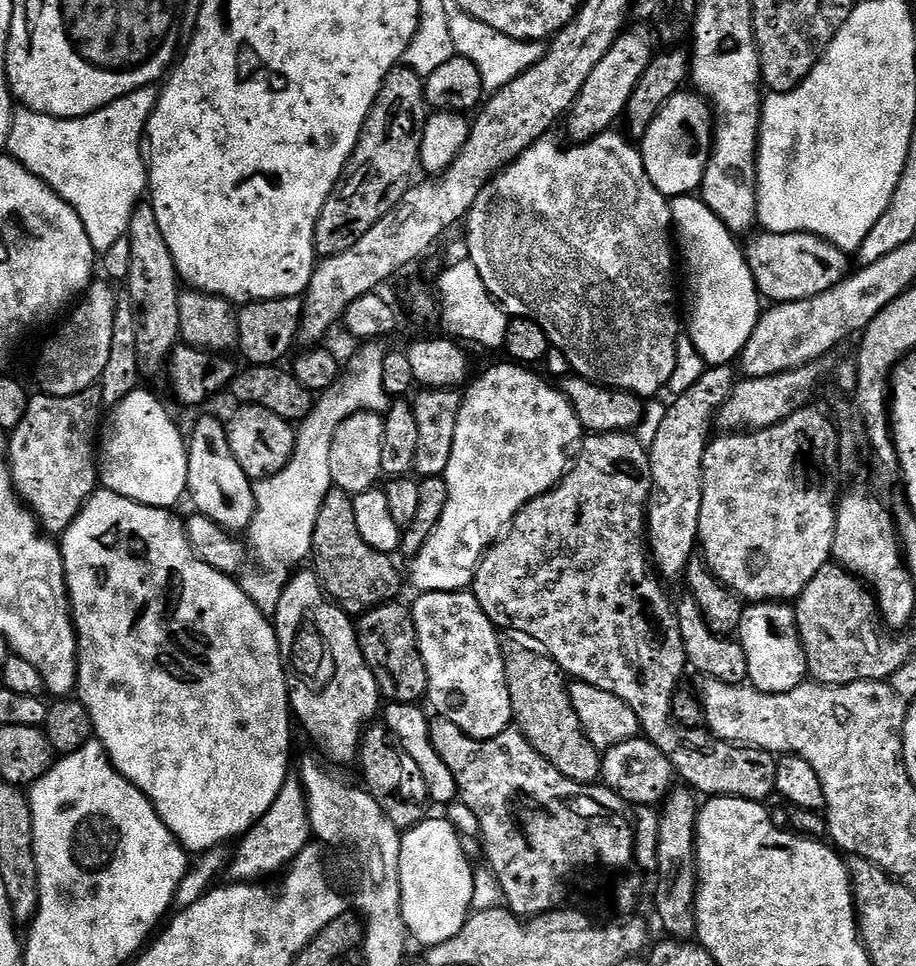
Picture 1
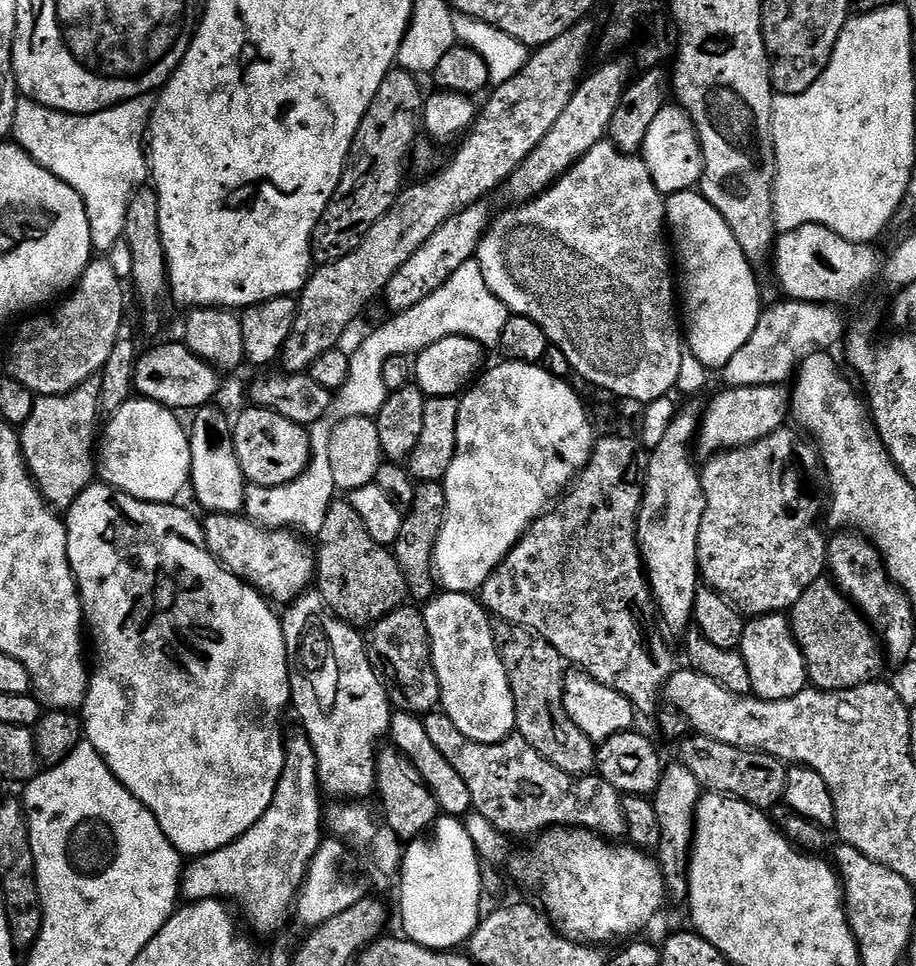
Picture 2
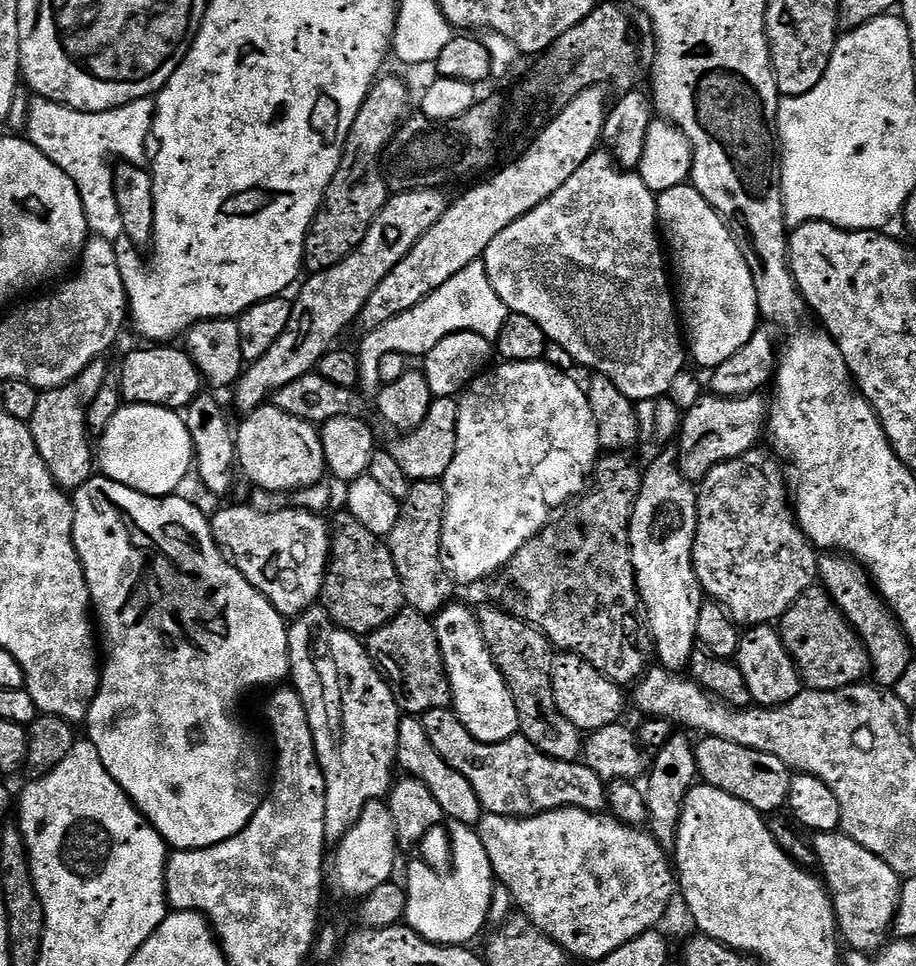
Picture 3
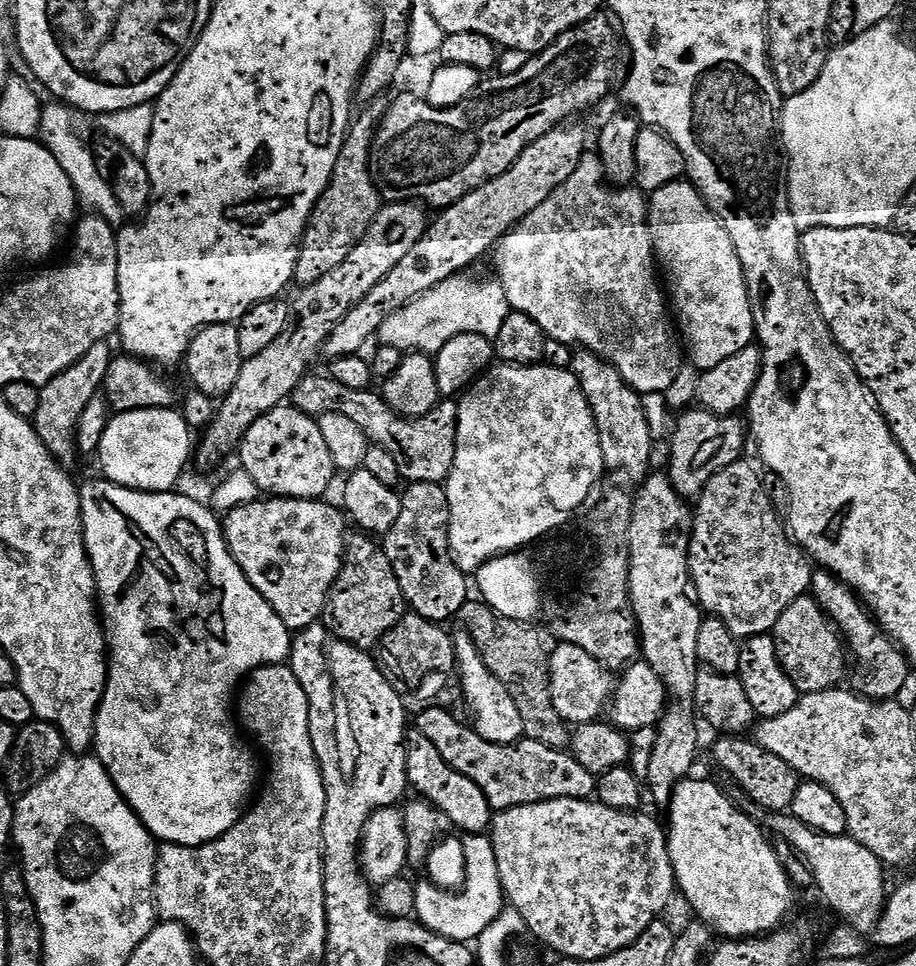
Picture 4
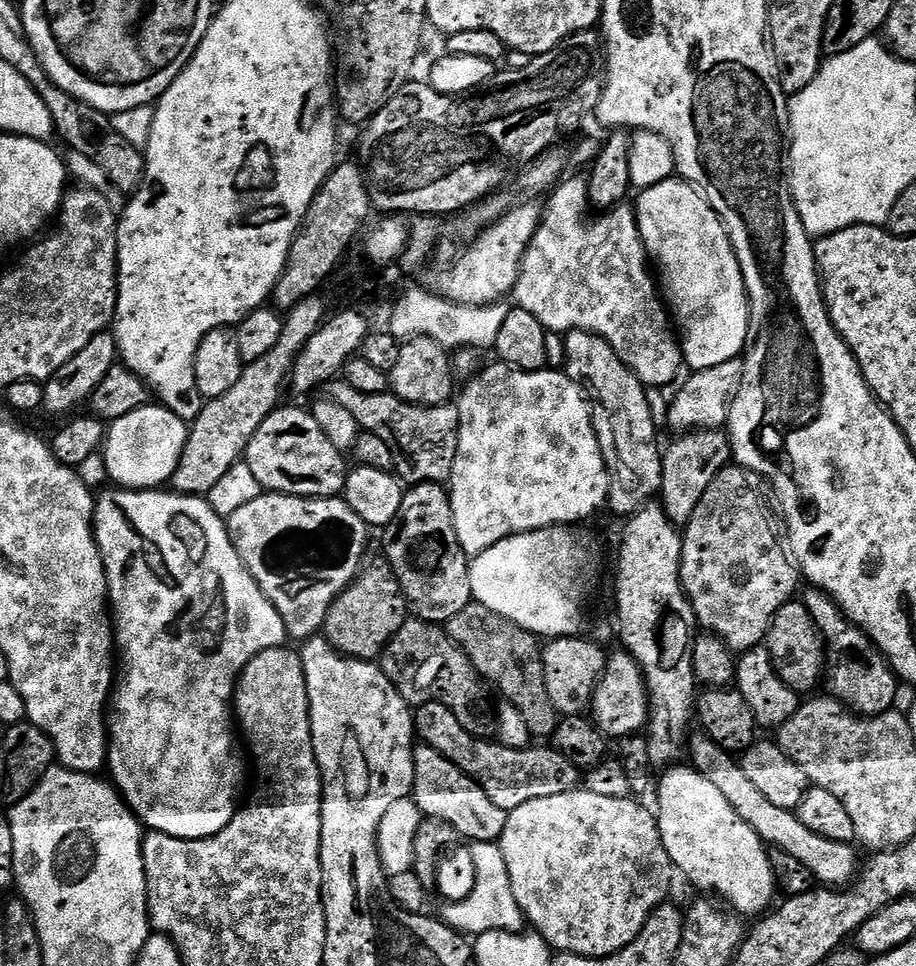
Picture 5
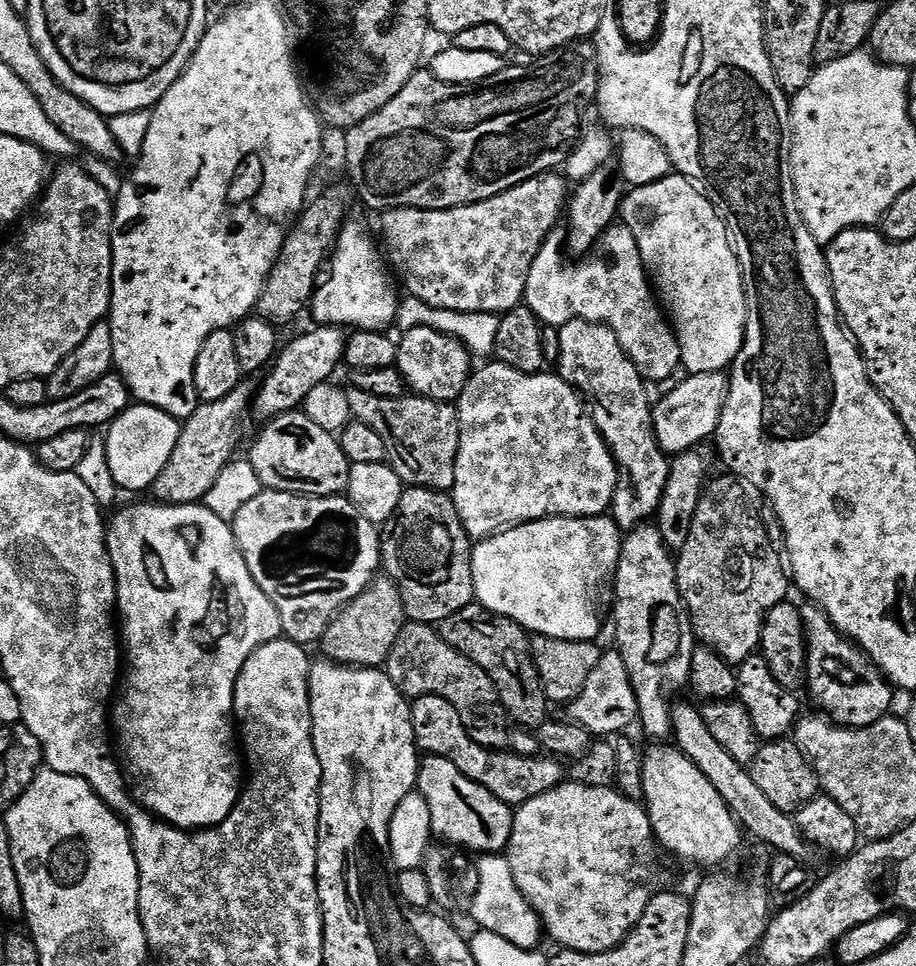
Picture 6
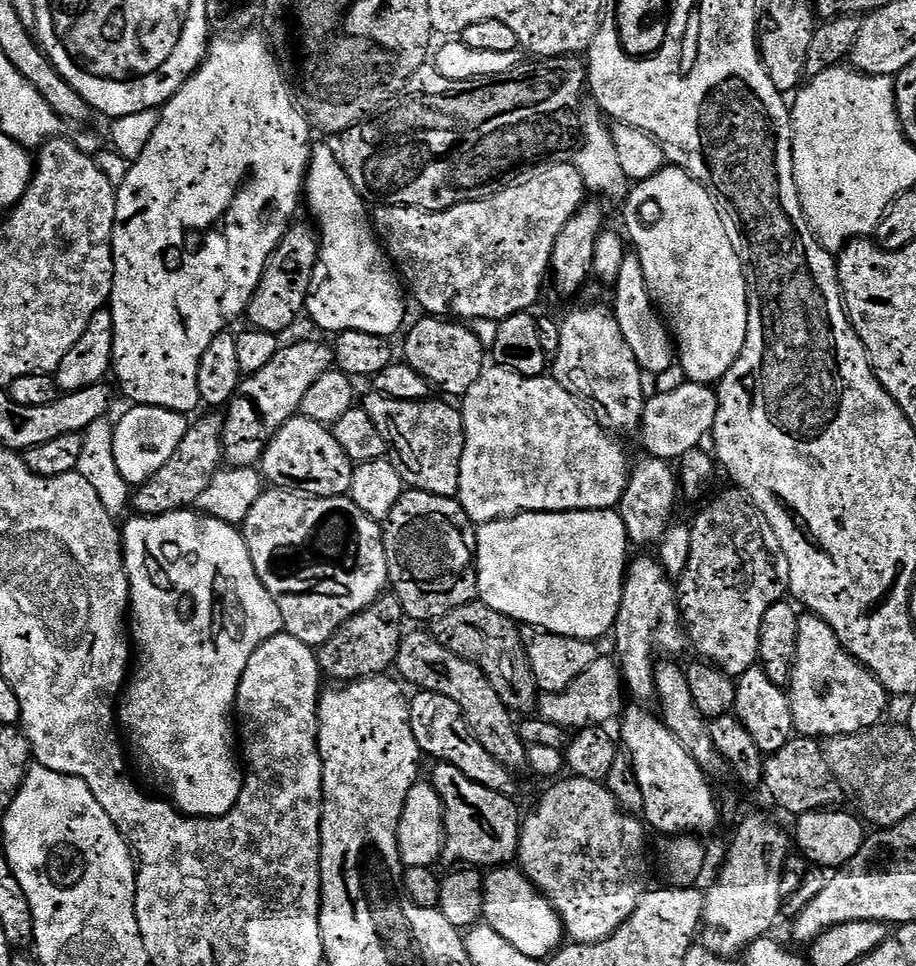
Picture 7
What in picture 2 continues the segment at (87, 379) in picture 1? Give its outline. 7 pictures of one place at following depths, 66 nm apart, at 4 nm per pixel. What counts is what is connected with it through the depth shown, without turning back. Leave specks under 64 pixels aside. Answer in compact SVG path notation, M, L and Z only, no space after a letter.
M93 259L79 284L48 310L53 312L45 311L28 318L33 320L25 319L8 348L7 375L41 397L65 396L91 376L103 373L120 339L119 330L126 324L124 284L116 272L119 272L117 265L111 259Z

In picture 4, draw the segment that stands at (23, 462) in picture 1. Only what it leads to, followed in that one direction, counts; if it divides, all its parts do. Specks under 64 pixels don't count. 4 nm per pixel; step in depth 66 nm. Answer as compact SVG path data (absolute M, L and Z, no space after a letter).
M111 343L95 344L74 362L58 378L46 382L40 388L40 397L38 398L38 414L34 418L34 427L36 432L42 438L42 442L50 450L50 454L59 460L61 465L69 466L75 460L78 460L76 450L76 427L78 418L86 406L90 406L93 398L101 395L104 387L104 379L110 370L110 362L114 355L114 349Z

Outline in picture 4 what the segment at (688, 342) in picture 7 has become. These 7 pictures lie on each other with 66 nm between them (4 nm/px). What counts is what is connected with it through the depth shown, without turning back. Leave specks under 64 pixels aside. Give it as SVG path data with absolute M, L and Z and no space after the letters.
M691 182L667 184L651 193L648 200L648 229L652 235L656 259L666 281L666 292L670 297L670 304L674 309L687 355L688 352L692 355L689 356L691 363L701 370L707 370L718 366L718 362L726 362L726 358L734 358L734 354L749 347L756 334L756 323L752 313L752 300L748 296L744 267L738 258L738 250L734 250L730 234L724 229L724 224L716 213L704 201L695 184Z

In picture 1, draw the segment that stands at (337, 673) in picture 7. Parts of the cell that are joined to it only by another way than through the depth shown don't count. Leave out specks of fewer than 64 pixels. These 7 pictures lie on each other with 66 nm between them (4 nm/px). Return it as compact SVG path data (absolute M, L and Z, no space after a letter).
M333 487L326 494L318 510L318 522L314 526L312 556L316 565L314 571L320 585L340 609L353 618L359 618L371 608L393 603L400 592L400 572L393 557L387 552L374 550L358 534L358 522L354 522L353 497L342 489Z

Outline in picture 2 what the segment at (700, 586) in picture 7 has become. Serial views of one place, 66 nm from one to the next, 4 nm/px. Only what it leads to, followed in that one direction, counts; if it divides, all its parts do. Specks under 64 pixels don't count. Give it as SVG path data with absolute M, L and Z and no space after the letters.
M791 427L779 428L774 434L762 438L745 448L730 448L727 452L720 452L711 457L708 464L702 468L702 483L704 485L704 513L702 514L702 526L698 530L698 550L696 551L696 566L703 583L707 587L721 592L730 603L735 606L741 614L748 618L757 616L770 616L773 614L784 614L792 609L802 598L802 594L816 580L825 575L828 563L828 540L820 533L816 525L816 519L821 519L822 504L812 497L812 488L824 488L826 484L826 473L824 465L818 455L817 449L811 443L803 444L796 440L796 436L790 430Z

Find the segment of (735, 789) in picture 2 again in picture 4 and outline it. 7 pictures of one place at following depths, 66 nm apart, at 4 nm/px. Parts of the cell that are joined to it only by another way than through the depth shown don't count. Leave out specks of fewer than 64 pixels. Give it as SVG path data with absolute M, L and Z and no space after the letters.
M724 736L716 744L712 756L722 771L728 772L728 776L742 788L746 795L760 808L768 808L769 813L787 813L792 806L792 799L802 783L801 777L778 754L770 754L755 739L741 738L740 736Z

